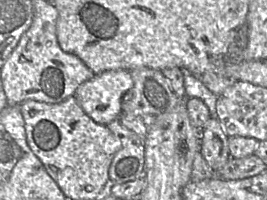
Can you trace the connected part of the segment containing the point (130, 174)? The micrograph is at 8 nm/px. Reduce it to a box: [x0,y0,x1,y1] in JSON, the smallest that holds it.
[107,118,146,183]

